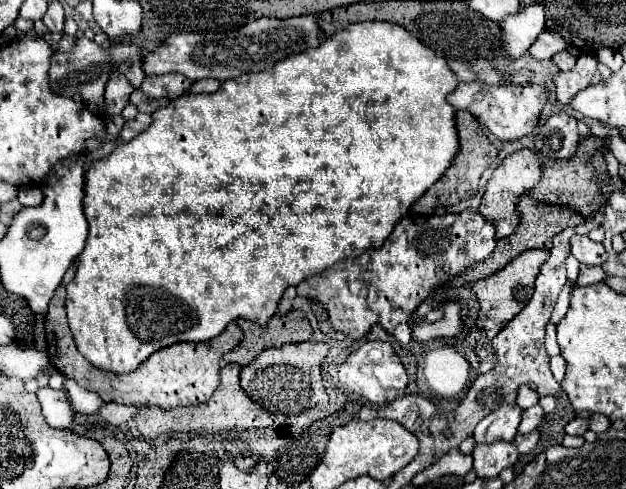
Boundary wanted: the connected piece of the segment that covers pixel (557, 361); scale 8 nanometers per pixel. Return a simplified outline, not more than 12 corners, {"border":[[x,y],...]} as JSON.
{"border":[[562,355],[550,359],[552,373],[560,383],[566,373],[566,361]]}

